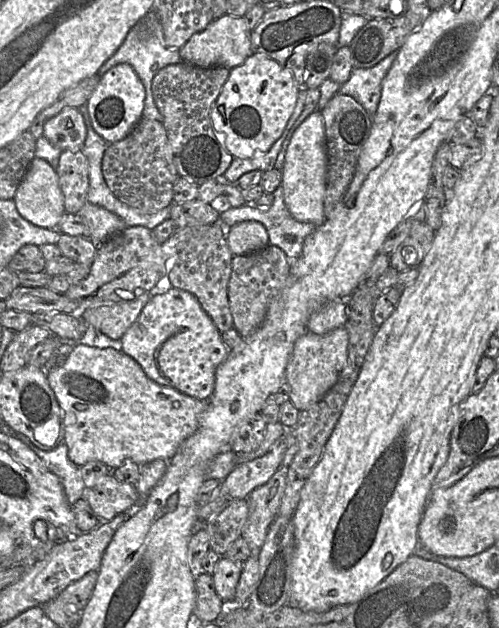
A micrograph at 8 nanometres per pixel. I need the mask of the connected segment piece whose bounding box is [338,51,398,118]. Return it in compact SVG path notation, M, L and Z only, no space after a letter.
M398 51L392 52L371 68L355 68L347 82L341 85L338 94L349 95L357 100L371 118L376 114L381 99L382 83L391 69Z

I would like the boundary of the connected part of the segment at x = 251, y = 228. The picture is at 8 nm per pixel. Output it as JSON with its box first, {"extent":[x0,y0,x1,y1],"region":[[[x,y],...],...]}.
{"extent":[225,221,270,256],"region":[[[241,221],[225,228],[229,248],[235,256],[246,255],[270,245],[268,231],[261,222]]]}

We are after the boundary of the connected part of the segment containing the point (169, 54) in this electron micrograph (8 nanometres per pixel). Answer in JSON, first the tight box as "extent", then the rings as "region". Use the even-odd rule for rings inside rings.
{"extent":[98,10,182,122],"region":[[[150,10],[136,25],[129,31],[126,39],[118,48],[118,50],[101,66],[98,73],[103,76],[111,67],[120,64],[130,64],[146,90],[145,105],[143,109],[143,117],[155,119],[163,122],[163,116],[155,102],[153,95],[153,80],[156,74],[170,64],[176,64],[182,61],[180,48],[170,47],[167,45],[164,30],[160,22],[157,10]]]}

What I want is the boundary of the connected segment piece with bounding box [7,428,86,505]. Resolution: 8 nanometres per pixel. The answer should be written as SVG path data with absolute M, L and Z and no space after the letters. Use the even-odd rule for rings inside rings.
M10 428L7 430L7 434L8 433L27 444L43 461L45 466L59 478L63 486L66 499L70 505L80 498L84 498L86 485L81 475L82 466L74 464L69 459L68 447L64 442L59 444L53 450L44 451L36 447L24 434L18 433Z

